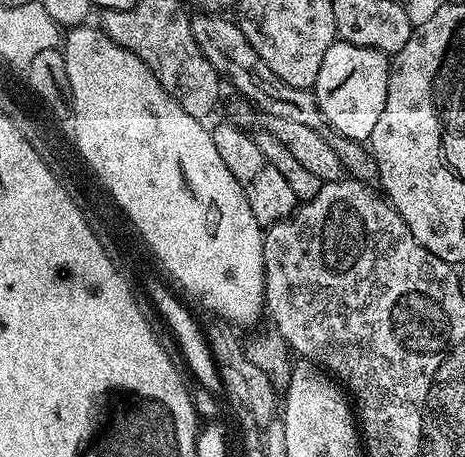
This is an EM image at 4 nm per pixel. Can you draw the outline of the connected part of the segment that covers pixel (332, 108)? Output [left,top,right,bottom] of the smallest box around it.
[311,41,390,141]

